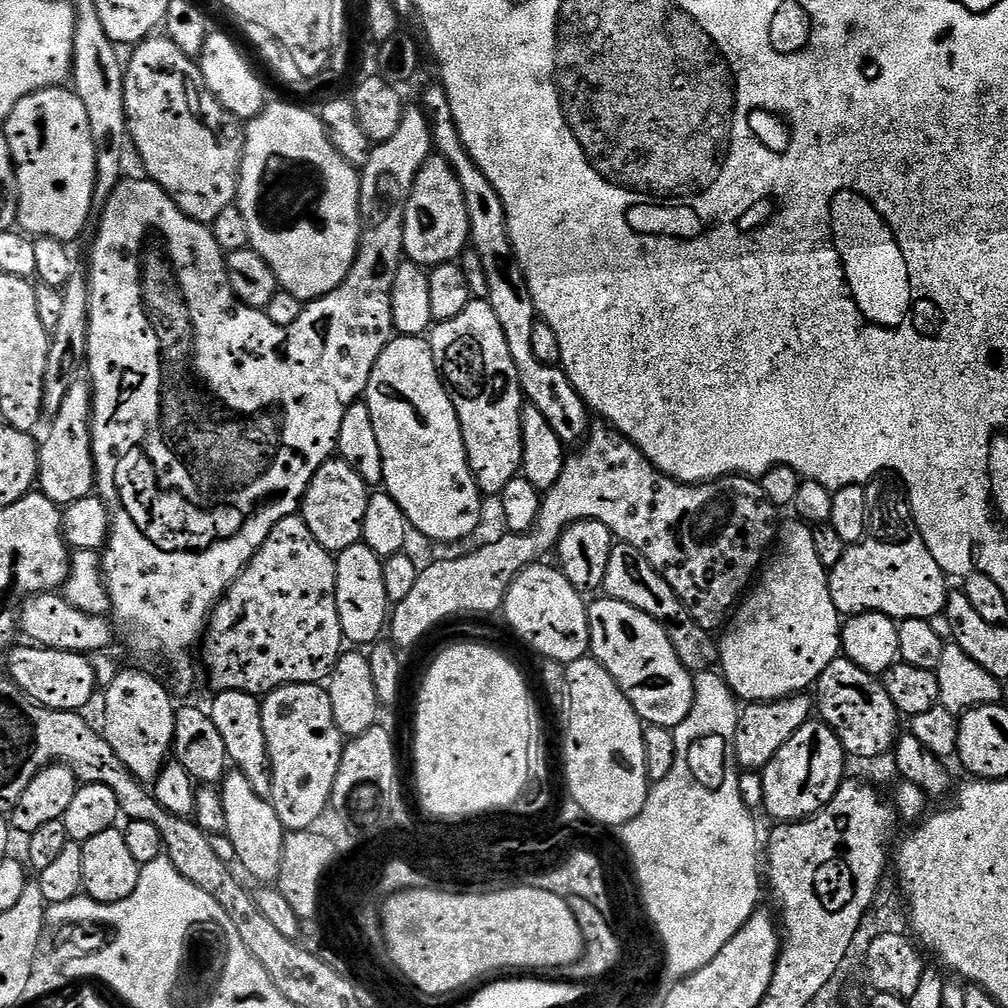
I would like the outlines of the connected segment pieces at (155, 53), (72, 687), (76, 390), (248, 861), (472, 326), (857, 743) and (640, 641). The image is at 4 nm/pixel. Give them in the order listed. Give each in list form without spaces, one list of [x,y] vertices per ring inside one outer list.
[[[156,34],[153,35],[151,38],[146,40],[141,40],[139,44],[135,45],[131,49],[132,57],[127,57],[126,60],[126,67],[124,69],[124,101],[126,102],[126,114],[128,115],[128,134],[131,140],[131,143],[134,145],[134,152],[137,152],[138,155],[140,155],[140,160],[142,163],[144,163],[144,168],[146,171],[147,179],[153,180],[155,184],[158,186],[162,186],[162,190],[166,190],[166,194],[170,199],[172,199],[175,204],[177,204],[180,209],[184,211],[184,213],[187,214],[190,218],[194,218],[196,221],[198,221],[199,224],[207,224],[211,225],[211,222],[214,218],[218,218],[218,214],[222,214],[222,210],[226,210],[226,206],[230,206],[231,204],[236,204],[236,189],[240,186],[240,160],[242,157],[244,157],[244,128],[242,127],[241,121],[237,120],[236,117],[231,116],[228,111],[225,110],[224,107],[222,107],[219,102],[216,101],[214,98],[214,94],[210,94],[207,90],[207,88],[204,87],[204,79],[202,78],[202,74],[200,73],[200,66],[199,63],[195,59],[192,59],[188,57],[186,54],[182,52],[174,44],[172,40],[168,38],[167,35],[164,34]]]
[[[39,646],[13,647],[7,653],[6,671],[18,687],[44,708],[59,712],[79,712],[98,691],[92,660],[83,652],[50,650]]]
[[[81,378],[70,386],[58,414],[51,417],[48,433],[39,441],[38,490],[50,502],[67,506],[78,498],[93,495],[96,486],[96,463],[92,453],[92,389],[87,379]]]
[[[229,771],[219,785],[222,806],[226,806],[226,828],[234,844],[237,865],[241,865],[260,886],[272,886],[280,877],[286,830],[274,810],[271,799],[254,794],[254,786],[246,782],[241,772]]]
[[[474,298],[458,318],[450,318],[431,329],[430,343],[436,367],[458,414],[476,485],[488,498],[501,491],[500,512],[509,533],[528,532],[538,522],[542,493],[521,474],[524,466],[522,414],[526,397],[510,358],[510,346],[506,346],[506,334],[502,334],[498,323],[498,314],[494,314],[487,300]]]
[[[837,658],[830,662],[830,666],[820,669],[820,675],[814,684],[814,700],[818,705],[819,719],[832,727],[849,757],[857,756],[860,760],[872,760],[875,756],[886,755],[887,752],[889,755],[895,749],[898,739],[898,713],[894,702],[890,702],[890,694],[886,694],[883,679],[871,676],[846,658]]]
[[[611,598],[588,604],[591,659],[611,674],[645,725],[675,729],[694,706],[693,673],[682,666],[666,630],[650,614]]]

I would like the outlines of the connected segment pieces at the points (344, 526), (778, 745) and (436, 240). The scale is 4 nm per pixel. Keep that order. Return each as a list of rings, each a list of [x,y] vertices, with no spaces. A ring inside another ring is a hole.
[[[328,460],[314,474],[310,486],[300,501],[299,515],[303,516],[310,534],[318,538],[327,552],[337,554],[363,541],[363,518],[370,495],[370,485],[344,460]]]
[[[797,694],[785,696],[783,700],[761,700],[759,702],[748,702],[741,707],[740,717],[738,718],[738,730],[734,734],[734,750],[736,751],[736,763],[744,770],[763,770],[765,766],[802,730],[802,726],[807,724],[814,716],[814,700],[811,695]]]
[[[433,154],[418,170],[404,211],[405,257],[421,266],[451,264],[465,255],[469,244],[470,222],[462,186],[450,165]]]

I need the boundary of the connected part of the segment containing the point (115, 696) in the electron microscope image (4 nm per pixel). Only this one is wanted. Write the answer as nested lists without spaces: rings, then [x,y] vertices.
[[[128,668],[117,671],[114,682],[110,682],[103,689],[106,700],[106,720],[102,729],[102,735],[106,742],[110,742],[110,750],[134,774],[134,778],[141,782],[155,781],[160,775],[164,765],[168,763],[173,755],[174,749],[174,726],[176,725],[177,705],[172,704],[173,693],[164,689],[164,684],[160,680],[155,680],[148,672],[139,672],[136,668]]]

